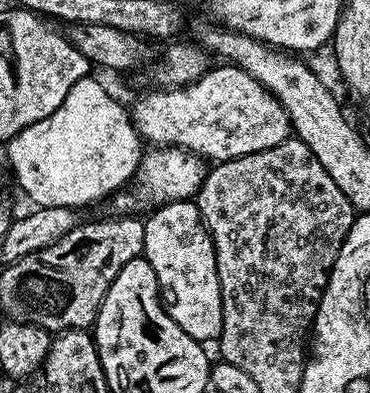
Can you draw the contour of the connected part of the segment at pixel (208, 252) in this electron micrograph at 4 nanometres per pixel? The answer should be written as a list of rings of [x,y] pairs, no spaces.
[[[176,201],[156,207],[143,224],[145,241],[142,258],[153,265],[157,273],[159,297],[163,307],[189,337],[200,341],[218,340],[223,328],[223,302],[217,277],[215,246],[203,226],[203,214],[195,201]]]

